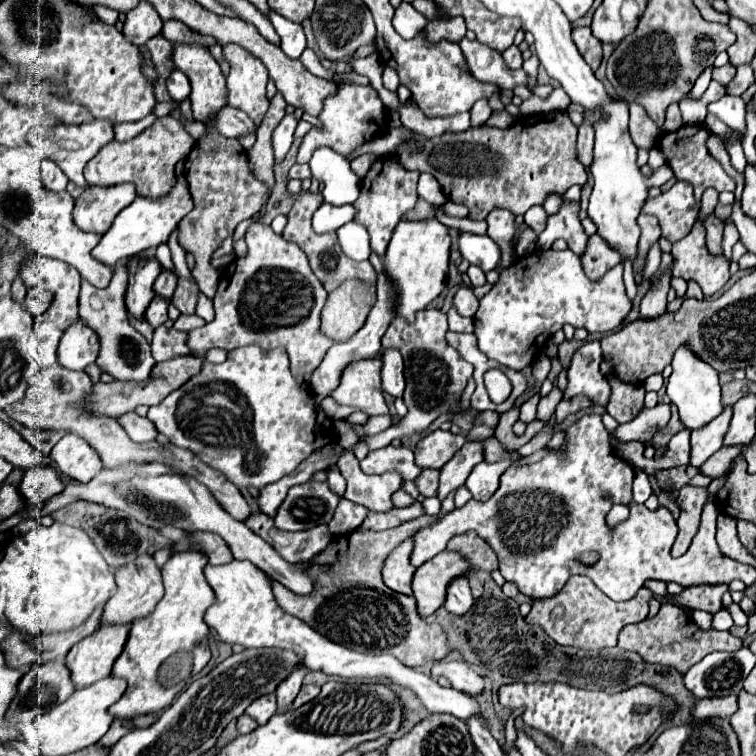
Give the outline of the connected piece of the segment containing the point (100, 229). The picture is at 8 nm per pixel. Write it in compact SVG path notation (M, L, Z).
M118 184L110 188L90 186L78 198L74 206L74 224L82 232L104 234L112 226L114 218L132 204L136 198L134 184Z

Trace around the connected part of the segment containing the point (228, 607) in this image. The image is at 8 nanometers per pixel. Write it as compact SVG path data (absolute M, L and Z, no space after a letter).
M232 560L224 566L206 566L204 576L208 584L212 586L216 594L216 602L206 610L204 622L214 628L222 642L228 644L242 644L244 648L284 648L294 650L298 656L304 658L304 664L308 670L320 670L324 674L334 674L340 678L350 680L364 680L364 678L384 678L390 684L404 686L416 692L416 696L422 700L422 704L432 714L452 714L460 720L470 720L472 716L482 716L484 724L488 726L486 716L480 710L480 704L476 698L466 696L454 688L442 688L436 680L432 680L428 674L422 674L414 668L408 668L400 664L394 656L388 654L368 654L368 652L354 652L346 646L340 646L320 632L312 630L308 624L304 624L300 618L294 618L286 614L272 594L270 580L262 570L258 570L248 560Z

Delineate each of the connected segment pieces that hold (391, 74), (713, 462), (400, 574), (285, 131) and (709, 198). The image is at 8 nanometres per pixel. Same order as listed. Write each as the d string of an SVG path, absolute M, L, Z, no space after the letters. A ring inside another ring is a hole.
M386 66L384 68L382 81L384 87L393 92L396 92L400 85L397 72L393 68L390 68L389 66Z
M730 446L730 448L720 448L712 458L708 458L702 466L700 466L700 474L708 476L708 478L720 478L722 474L726 474L726 470L730 468L730 462L738 456L740 446Z
M404 540L404 544L400 544L398 548L392 550L392 554L388 554L382 568L384 584L388 584L388 588L392 588L394 592L406 596L412 594L410 584L416 572L416 568L410 564L410 552L412 552L412 540Z
M286 114L282 118L282 122L278 124L278 128L272 134L272 144L274 144L274 152L276 152L276 162L282 162L286 152L292 146L294 140L294 130L298 126L298 118L294 114Z
M708 188L708 190L702 194L702 210L700 210L700 214L702 214L702 216L712 214L712 212L714 212L714 206L716 206L716 190L714 190L714 188Z

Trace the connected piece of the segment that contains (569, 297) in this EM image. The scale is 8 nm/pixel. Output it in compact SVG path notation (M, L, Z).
M546 250L542 256L540 252L534 252L516 260L500 274L498 284L480 300L480 308L474 316L474 334L480 350L512 370L522 370L532 364L548 338L562 330L564 324L588 332L610 332L618 328L632 308L624 290L622 272L624 266L618 264L598 282L586 280L580 258L570 250Z

